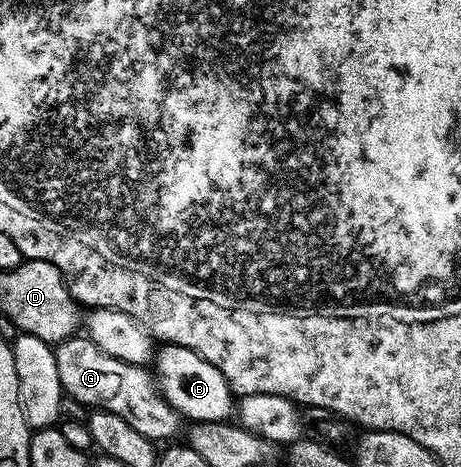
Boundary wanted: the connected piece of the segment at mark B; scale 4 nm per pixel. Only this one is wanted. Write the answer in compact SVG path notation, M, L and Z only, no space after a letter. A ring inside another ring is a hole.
M162 346L155 357L155 378L162 394L178 414L186 420L199 423L224 423L235 411L235 392L229 388L229 382L211 365L203 361L199 353L186 347Z

